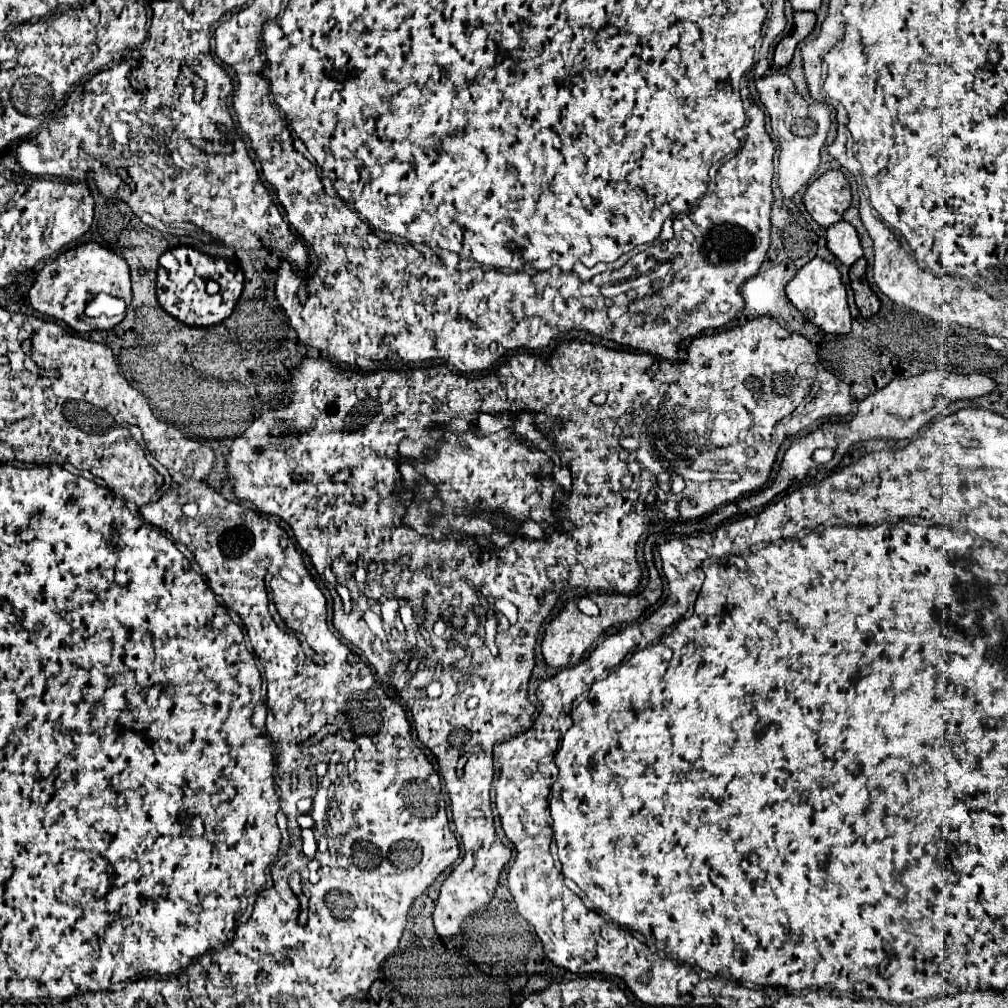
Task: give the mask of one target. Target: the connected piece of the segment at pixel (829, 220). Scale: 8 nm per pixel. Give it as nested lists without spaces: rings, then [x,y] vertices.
[[[832,170],[808,186],[804,194],[804,206],[820,226],[828,228],[842,220],[844,212],[850,208],[850,198],[850,184],[846,176],[838,170]]]

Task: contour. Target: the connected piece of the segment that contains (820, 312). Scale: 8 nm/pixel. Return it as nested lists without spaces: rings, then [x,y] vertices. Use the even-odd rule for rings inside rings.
[[[816,256],[812,262],[808,262],[788,284],[786,284],[786,296],[788,300],[820,330],[830,334],[848,334],[850,332],[850,310],[846,304],[846,288],[842,284],[840,272],[830,262]]]

